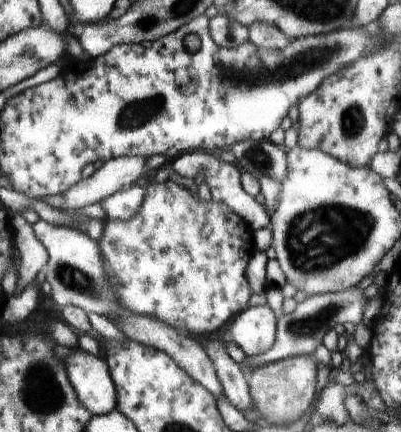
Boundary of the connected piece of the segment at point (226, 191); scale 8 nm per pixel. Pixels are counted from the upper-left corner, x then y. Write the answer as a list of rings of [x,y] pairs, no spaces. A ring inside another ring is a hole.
[[[213,161],[211,169],[205,169],[204,179],[209,185],[211,199],[223,201],[233,213],[245,218],[254,231],[269,226],[269,214],[265,211],[265,206],[257,203],[241,187],[243,178],[235,163],[231,165],[224,161]]]

